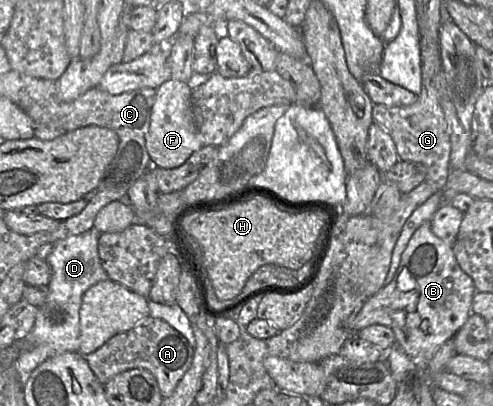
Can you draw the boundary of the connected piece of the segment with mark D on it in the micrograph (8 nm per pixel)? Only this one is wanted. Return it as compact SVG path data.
M94 227L82 234L73 235L54 244L53 251L47 256L52 275L48 283L48 295L42 306L39 307L34 327L23 342L18 359L16 360L16 372L21 384L28 382L32 372L47 359L64 352L78 352L80 346L80 319L79 310L84 293L100 281L109 279L104 270L98 253L99 233Z

